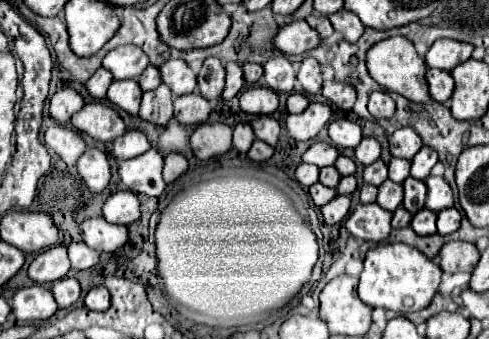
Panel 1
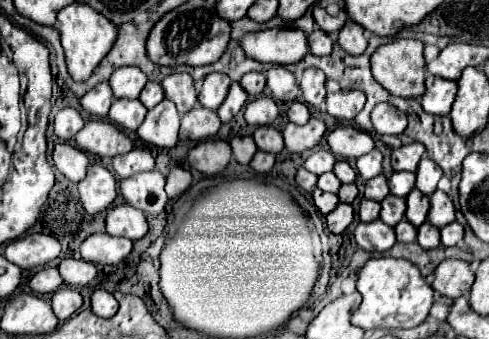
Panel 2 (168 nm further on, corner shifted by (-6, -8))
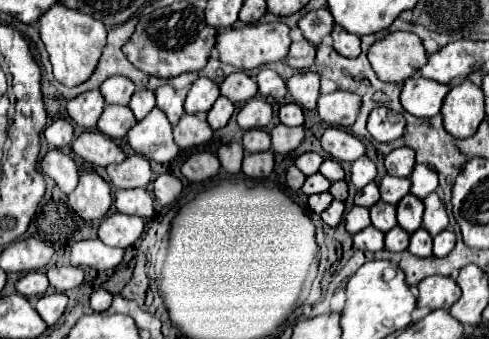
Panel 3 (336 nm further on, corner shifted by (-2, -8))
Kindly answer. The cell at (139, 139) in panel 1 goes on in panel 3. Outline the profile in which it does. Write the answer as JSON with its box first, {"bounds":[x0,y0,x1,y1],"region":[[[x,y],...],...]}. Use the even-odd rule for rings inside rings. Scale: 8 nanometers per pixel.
{"bounds":[107,154,151,188],"region":[[[139,154],[127,156],[119,164],[107,166],[107,174],[115,188],[139,188],[139,186],[147,186],[151,180],[149,160]]]}

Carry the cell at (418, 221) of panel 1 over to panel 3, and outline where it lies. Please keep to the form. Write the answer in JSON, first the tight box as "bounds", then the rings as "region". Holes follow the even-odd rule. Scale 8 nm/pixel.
{"bounds":[409,228,433,256],"region":[[[419,228],[417,232],[411,234],[411,242],[409,242],[409,252],[415,254],[415,256],[431,256],[433,254],[433,242],[431,242],[431,234],[423,228]]]}

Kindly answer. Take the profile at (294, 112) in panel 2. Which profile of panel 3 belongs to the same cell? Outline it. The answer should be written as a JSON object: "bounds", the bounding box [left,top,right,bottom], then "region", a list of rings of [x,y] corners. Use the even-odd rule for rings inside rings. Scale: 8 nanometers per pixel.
{"bounds":[279,104,303,126],"region":[[[285,104],[279,110],[279,118],[285,126],[301,126],[303,124],[303,110],[297,104]]]}

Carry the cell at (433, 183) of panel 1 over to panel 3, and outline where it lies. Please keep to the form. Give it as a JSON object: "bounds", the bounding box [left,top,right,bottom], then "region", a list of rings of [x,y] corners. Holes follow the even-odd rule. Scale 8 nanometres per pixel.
{"bounds":[423,192,449,236],"region":[[[433,192],[429,194],[425,200],[425,214],[423,214],[423,228],[431,234],[431,236],[437,236],[439,232],[443,232],[449,224],[449,218],[447,218],[447,210],[445,210],[445,204],[441,202],[441,198]]]}

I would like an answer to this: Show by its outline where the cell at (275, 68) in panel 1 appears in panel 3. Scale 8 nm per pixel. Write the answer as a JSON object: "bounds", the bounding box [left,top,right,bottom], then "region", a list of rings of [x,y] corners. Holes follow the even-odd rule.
{"bounds":[257,68,287,100],"region":[[[265,68],[257,74],[257,86],[259,86],[259,94],[265,98],[281,100],[287,94],[287,82],[271,68]]]}

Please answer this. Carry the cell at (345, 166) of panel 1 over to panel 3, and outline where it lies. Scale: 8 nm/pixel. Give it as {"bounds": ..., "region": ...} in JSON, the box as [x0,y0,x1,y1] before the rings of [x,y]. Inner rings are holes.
{"bounds":[319,158,343,182],"region":[[[331,158],[325,160],[325,164],[321,166],[319,172],[321,172],[327,180],[331,180],[331,182],[335,182],[335,180],[343,180],[343,168],[341,168],[341,164],[335,162],[335,160],[331,160]]]}

